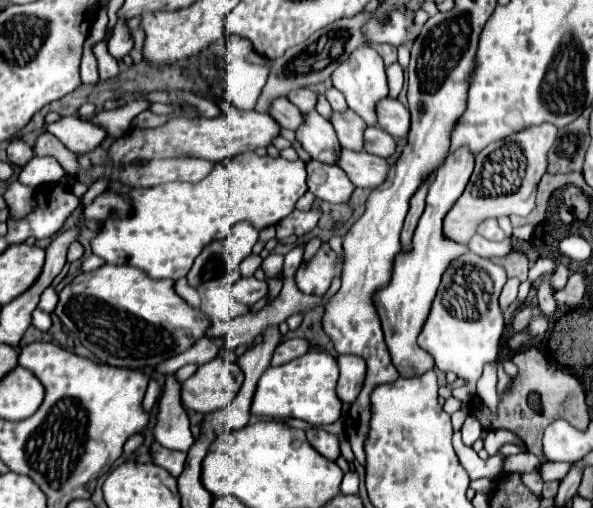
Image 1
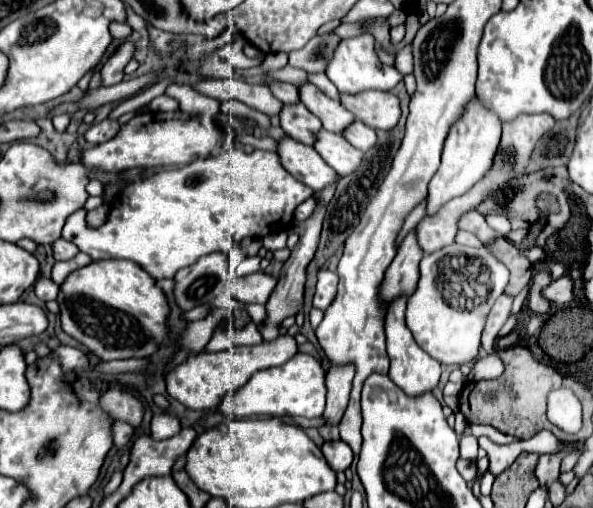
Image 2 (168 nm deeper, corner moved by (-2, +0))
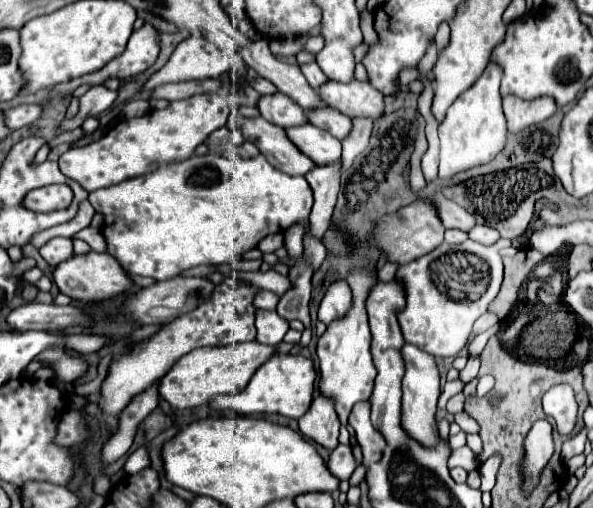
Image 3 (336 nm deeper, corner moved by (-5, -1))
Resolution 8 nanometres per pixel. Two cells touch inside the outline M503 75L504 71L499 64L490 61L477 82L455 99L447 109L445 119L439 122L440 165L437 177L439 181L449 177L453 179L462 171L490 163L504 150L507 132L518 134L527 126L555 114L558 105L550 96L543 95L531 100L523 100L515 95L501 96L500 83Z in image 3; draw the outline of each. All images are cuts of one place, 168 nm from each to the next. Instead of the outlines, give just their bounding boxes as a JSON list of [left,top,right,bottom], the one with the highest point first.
[[438,61,508,179],[502,95,558,134]]

